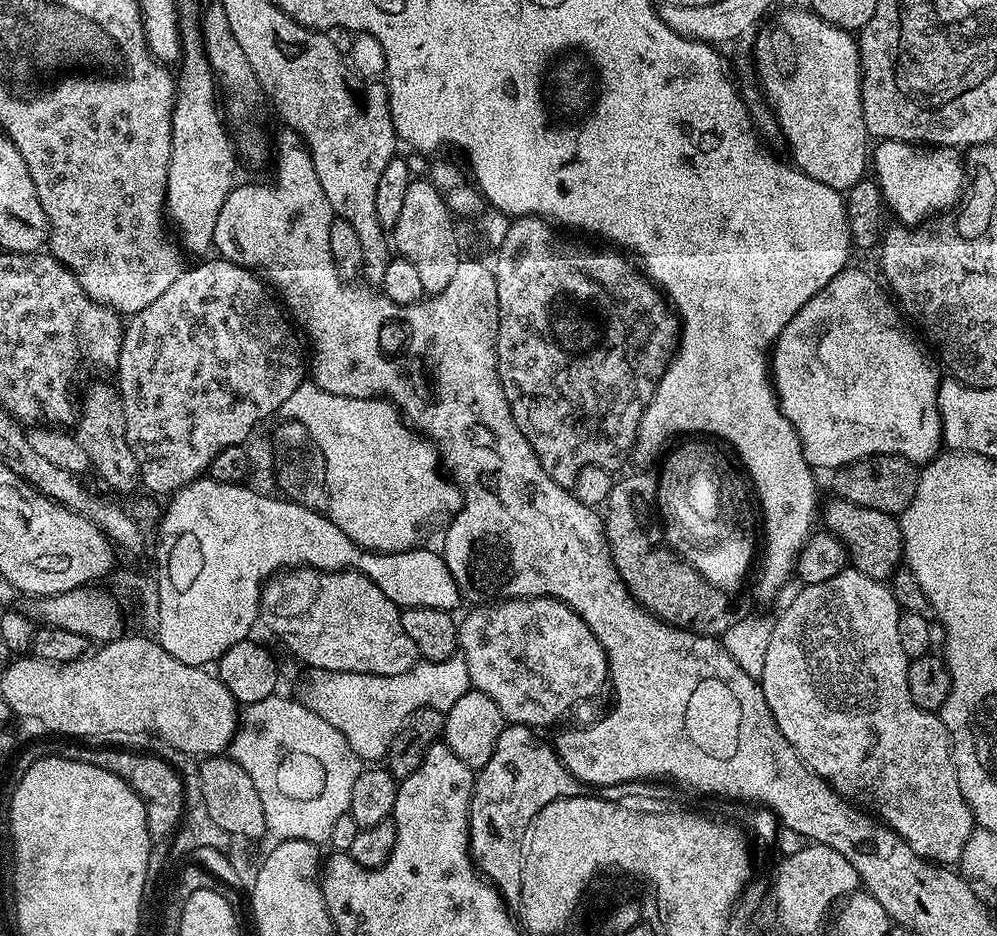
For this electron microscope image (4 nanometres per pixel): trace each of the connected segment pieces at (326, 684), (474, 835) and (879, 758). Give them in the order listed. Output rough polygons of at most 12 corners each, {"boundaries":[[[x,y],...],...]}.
{"boundaries":[[[459,654],[389,676],[317,670],[298,693],[364,762],[414,710],[472,688]],[[509,723],[475,773],[468,846],[520,903],[530,822],[582,785],[533,729]],[[805,584],[758,678],[804,765],[924,860],[974,831],[891,587]]]}

